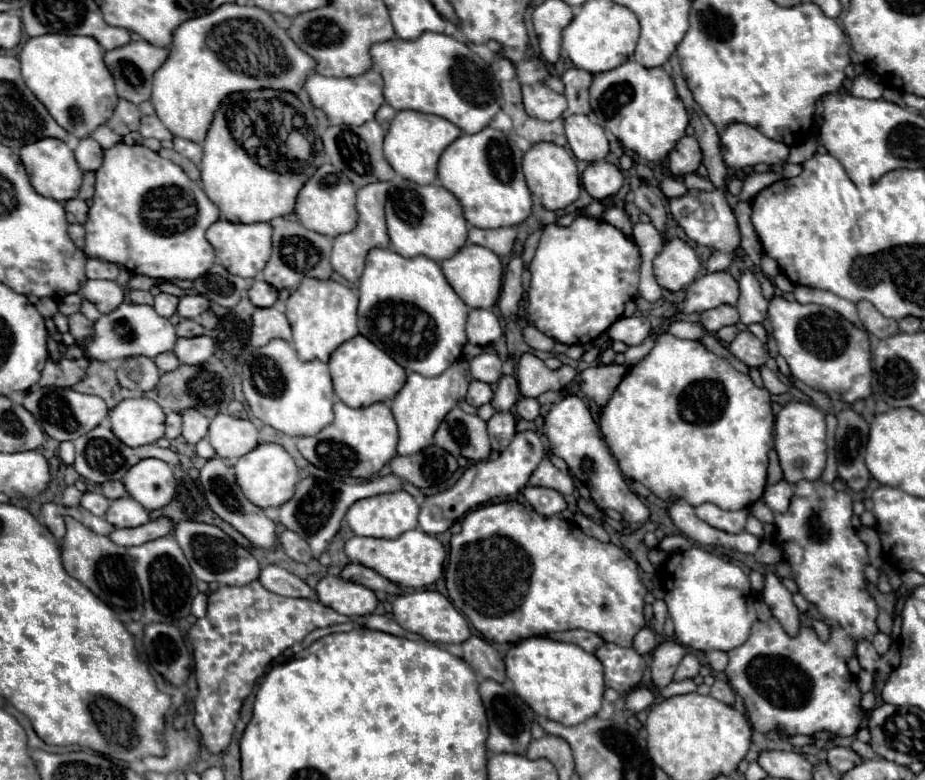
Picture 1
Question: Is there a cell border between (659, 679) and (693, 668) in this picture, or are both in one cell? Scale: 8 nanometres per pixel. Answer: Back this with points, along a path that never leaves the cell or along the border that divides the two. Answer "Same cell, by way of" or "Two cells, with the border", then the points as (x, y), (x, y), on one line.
Two cells, with the border (674, 680), (674, 674), (677, 670), (677, 667), (679, 666), (679, 663), (682, 661), (682, 658), (685, 657), (686, 654), (689, 654), (691, 651)

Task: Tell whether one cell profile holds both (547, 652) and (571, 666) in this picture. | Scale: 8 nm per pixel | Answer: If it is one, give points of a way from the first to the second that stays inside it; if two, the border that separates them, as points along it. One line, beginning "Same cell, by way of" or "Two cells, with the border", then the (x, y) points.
Same cell, by way of (549, 658)

